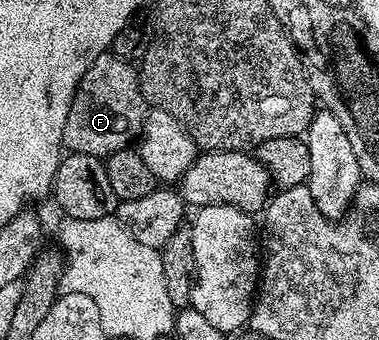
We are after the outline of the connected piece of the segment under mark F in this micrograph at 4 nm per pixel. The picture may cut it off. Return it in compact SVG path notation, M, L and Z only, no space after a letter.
M113 52L101 54L96 60L92 60L72 96L72 108L68 108L68 120L64 120L63 147L71 154L91 154L104 160L109 154L127 149L139 137L147 111L148 103L142 96L137 69Z

